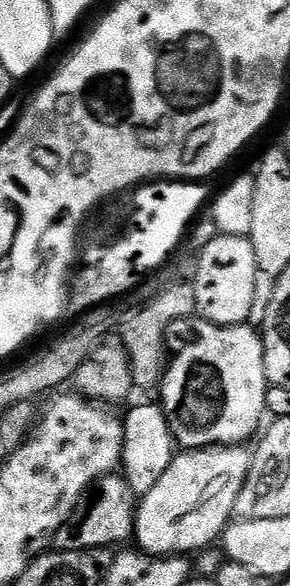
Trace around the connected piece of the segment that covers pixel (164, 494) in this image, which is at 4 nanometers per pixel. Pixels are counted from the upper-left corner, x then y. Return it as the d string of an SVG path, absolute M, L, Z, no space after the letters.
M244 444L227 445L211 449L191 449L181 451L163 471L159 483L151 487L140 498L137 507L137 521L133 525L136 548L151 557L175 557L193 555L207 550L224 534L233 517L235 499L239 499L239 491L243 491L243 483L251 471L253 453L245 450Z

